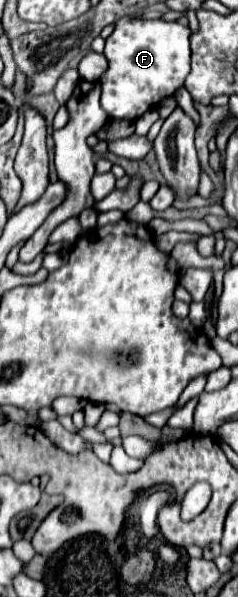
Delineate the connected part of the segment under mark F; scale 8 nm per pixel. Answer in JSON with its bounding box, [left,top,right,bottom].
[99,17,191,121]

